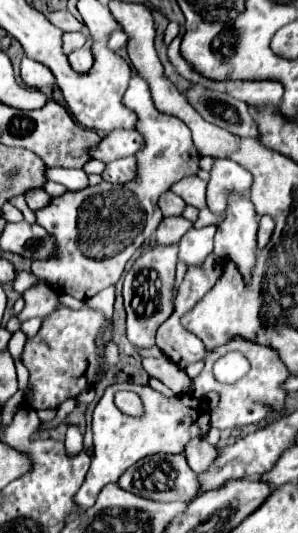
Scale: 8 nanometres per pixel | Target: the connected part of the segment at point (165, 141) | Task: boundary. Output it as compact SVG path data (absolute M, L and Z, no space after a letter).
M132 79L124 95L124 105L138 115L136 129L144 135L144 149L136 155L138 177L124 185L100 183L82 191L68 191L54 197L52 203L36 211L38 225L42 225L58 243L58 255L48 261L34 261L32 273L46 279L58 293L68 293L74 299L88 301L102 289L114 285L128 259L136 249L154 235L156 227L164 219L158 197L178 179L196 175L202 155L192 143L190 129L172 115L160 113L148 93L144 79Z

